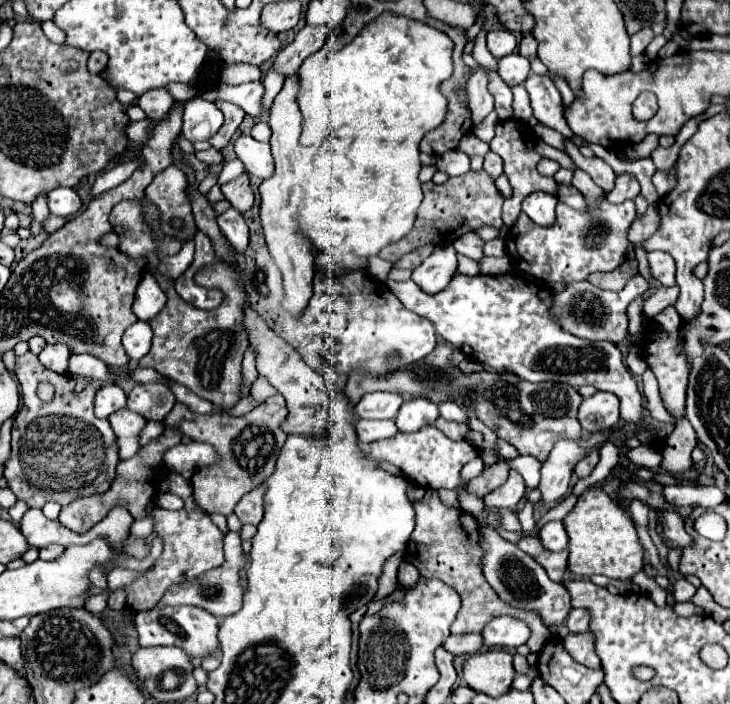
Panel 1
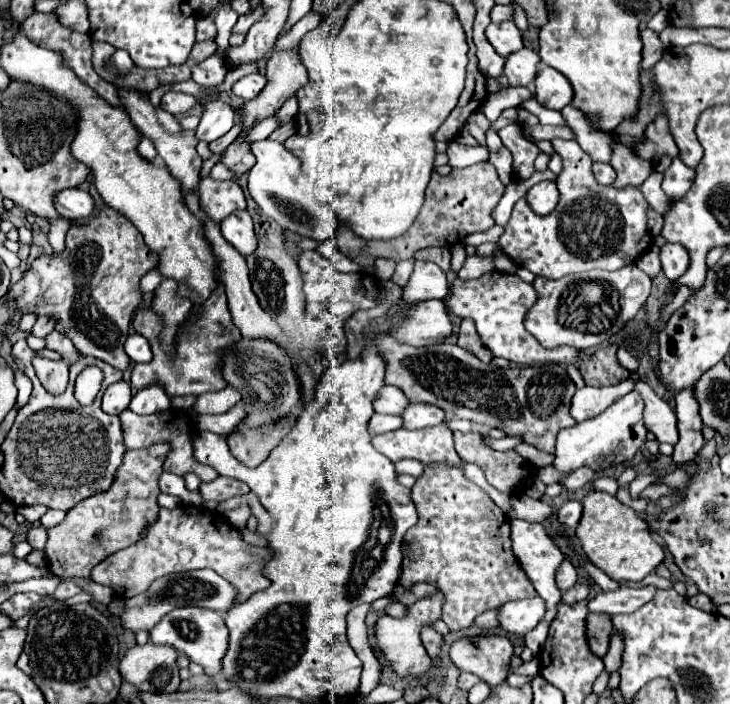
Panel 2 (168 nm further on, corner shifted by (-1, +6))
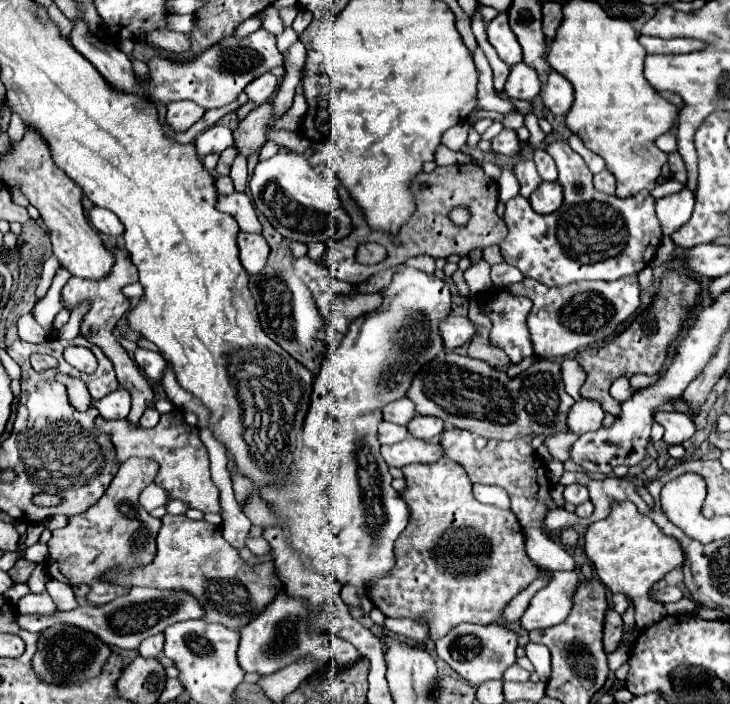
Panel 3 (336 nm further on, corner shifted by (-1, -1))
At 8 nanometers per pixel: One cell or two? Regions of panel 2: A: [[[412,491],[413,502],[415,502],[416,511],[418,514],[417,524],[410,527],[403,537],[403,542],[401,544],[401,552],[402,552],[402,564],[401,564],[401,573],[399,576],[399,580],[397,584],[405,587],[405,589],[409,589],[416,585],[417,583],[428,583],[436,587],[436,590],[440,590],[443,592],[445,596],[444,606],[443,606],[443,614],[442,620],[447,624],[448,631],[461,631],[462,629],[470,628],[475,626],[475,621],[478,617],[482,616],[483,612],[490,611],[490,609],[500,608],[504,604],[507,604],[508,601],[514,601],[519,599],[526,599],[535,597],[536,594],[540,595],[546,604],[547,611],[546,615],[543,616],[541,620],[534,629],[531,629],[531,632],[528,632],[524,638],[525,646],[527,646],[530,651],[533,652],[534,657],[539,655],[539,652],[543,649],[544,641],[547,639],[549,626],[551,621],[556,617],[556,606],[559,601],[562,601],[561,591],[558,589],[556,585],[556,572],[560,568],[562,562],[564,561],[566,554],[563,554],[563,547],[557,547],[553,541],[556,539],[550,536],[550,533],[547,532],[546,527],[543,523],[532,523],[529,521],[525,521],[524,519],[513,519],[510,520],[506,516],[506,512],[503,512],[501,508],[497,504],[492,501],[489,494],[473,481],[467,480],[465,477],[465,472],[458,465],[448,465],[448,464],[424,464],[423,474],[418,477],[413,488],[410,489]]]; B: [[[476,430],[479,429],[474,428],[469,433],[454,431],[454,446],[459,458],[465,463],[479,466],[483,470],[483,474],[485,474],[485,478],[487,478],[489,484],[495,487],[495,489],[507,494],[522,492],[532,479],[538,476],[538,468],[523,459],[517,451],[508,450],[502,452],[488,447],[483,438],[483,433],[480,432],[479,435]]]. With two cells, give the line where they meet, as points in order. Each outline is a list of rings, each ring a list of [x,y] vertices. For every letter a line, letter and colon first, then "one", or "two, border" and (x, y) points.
A: two, border (510, 520), (512, 553), (536, 593)
B: one

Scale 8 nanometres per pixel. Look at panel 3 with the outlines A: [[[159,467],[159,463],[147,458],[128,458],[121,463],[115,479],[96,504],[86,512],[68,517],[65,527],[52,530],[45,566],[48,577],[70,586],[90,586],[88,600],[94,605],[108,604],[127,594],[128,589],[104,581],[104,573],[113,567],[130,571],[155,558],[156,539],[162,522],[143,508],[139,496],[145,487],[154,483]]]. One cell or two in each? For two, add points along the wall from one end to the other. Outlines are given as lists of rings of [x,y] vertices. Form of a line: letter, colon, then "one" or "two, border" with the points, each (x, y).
A: one

